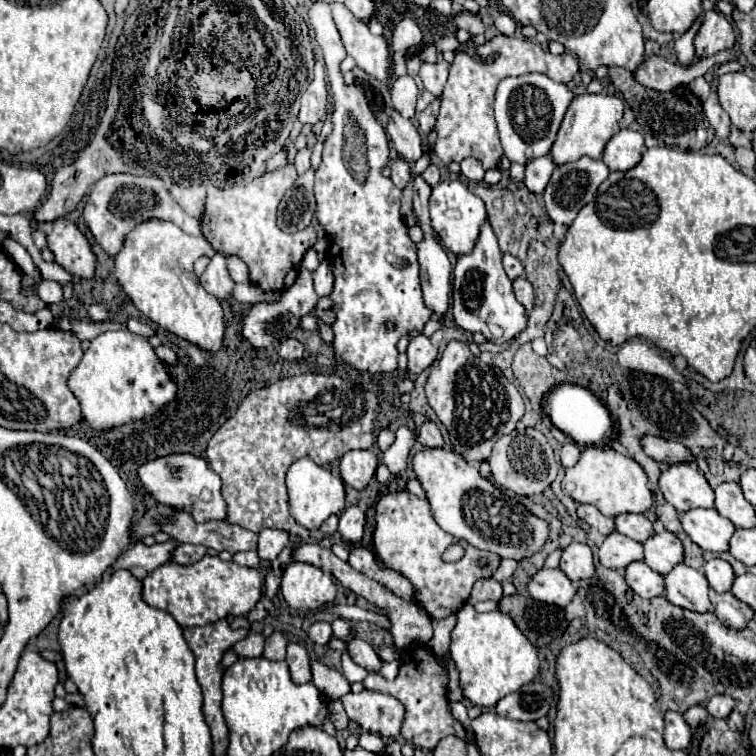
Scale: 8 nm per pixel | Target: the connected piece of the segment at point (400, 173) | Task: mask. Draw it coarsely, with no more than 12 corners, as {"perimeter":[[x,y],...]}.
{"perimeter":[[404,158],[392,164],[392,182],[404,188],[410,180],[410,164]]}

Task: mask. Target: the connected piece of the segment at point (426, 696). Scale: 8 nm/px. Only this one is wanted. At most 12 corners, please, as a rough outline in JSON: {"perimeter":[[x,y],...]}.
{"perimeter":[[404,652],[396,680],[368,674],[364,686],[400,700],[406,742],[434,750],[466,736],[448,710],[438,658]]}

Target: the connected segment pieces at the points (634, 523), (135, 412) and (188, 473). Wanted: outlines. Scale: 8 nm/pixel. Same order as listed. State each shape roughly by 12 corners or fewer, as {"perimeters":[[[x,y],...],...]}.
{"perimeters":[[[644,514],[616,516],[616,530],[646,542],[656,534]],[[96,336],[68,388],[100,432],[178,394],[148,338]],[[194,454],[138,466],[146,492],[196,522],[222,520],[222,480]]]}

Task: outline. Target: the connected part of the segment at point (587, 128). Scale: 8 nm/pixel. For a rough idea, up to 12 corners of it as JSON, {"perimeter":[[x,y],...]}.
{"perimeter":[[580,94],[568,106],[550,156],[600,160],[620,130],[624,104]]}

